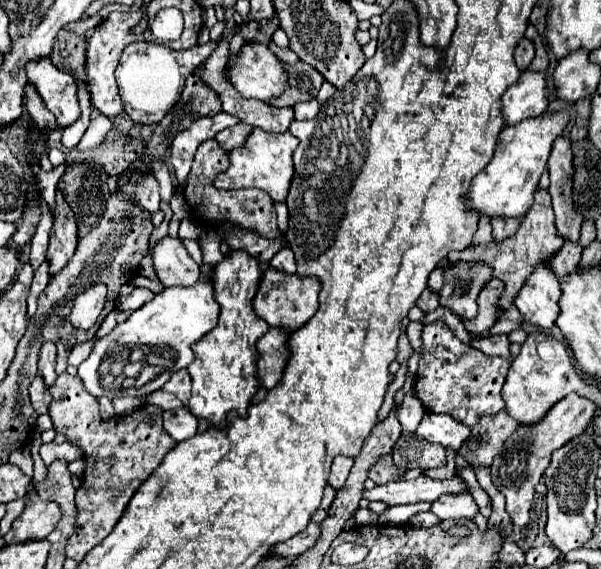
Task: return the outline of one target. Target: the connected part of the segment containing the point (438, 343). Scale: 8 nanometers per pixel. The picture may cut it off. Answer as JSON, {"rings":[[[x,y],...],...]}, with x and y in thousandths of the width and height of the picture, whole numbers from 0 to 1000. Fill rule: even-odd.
{"rings":[[[712,569],[702,580],[702,619],[689,678],[692,696],[702,703],[709,721],[742,724],[755,738],[785,752],[802,731],[822,731],[839,717],[832,685],[845,647],[849,633],[809,626],[789,608],[765,601],[742,569]]]}

